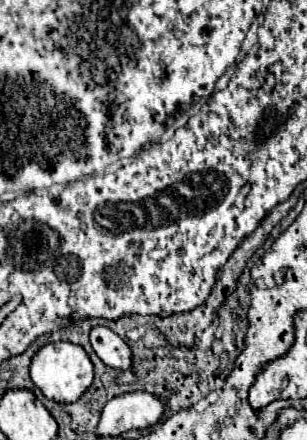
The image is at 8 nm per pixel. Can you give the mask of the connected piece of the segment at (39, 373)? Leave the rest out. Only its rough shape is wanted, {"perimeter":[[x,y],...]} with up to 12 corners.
{"perimeter":[[68,340],[34,354],[30,378],[46,398],[74,402],[92,384],[82,346]]}

